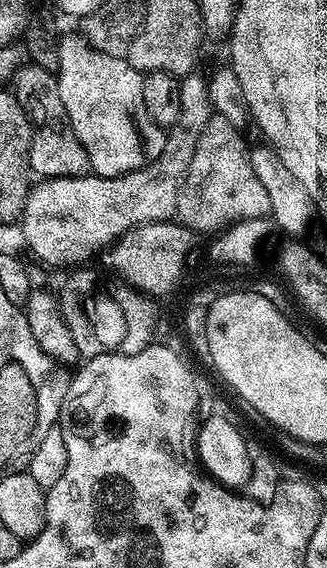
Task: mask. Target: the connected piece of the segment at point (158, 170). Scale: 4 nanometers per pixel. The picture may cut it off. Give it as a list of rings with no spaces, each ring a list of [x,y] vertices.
[[[193,70],[187,76],[179,77],[178,83],[178,122],[167,129],[162,146],[162,154],[154,162],[144,168],[128,172],[125,176],[98,176],[85,174],[83,176],[53,176],[40,178],[28,189],[26,206],[22,217],[24,224],[24,240],[28,248],[44,264],[53,264],[56,268],[64,268],[67,264],[84,266],[91,256],[100,251],[108,250],[123,238],[132,228],[142,227],[148,223],[158,223],[160,220],[171,220],[176,215],[176,195],[180,185],[188,173],[190,162],[194,158],[194,150],[200,141],[200,132],[208,125],[214,115],[213,89],[209,81],[199,76],[199,71]]]

